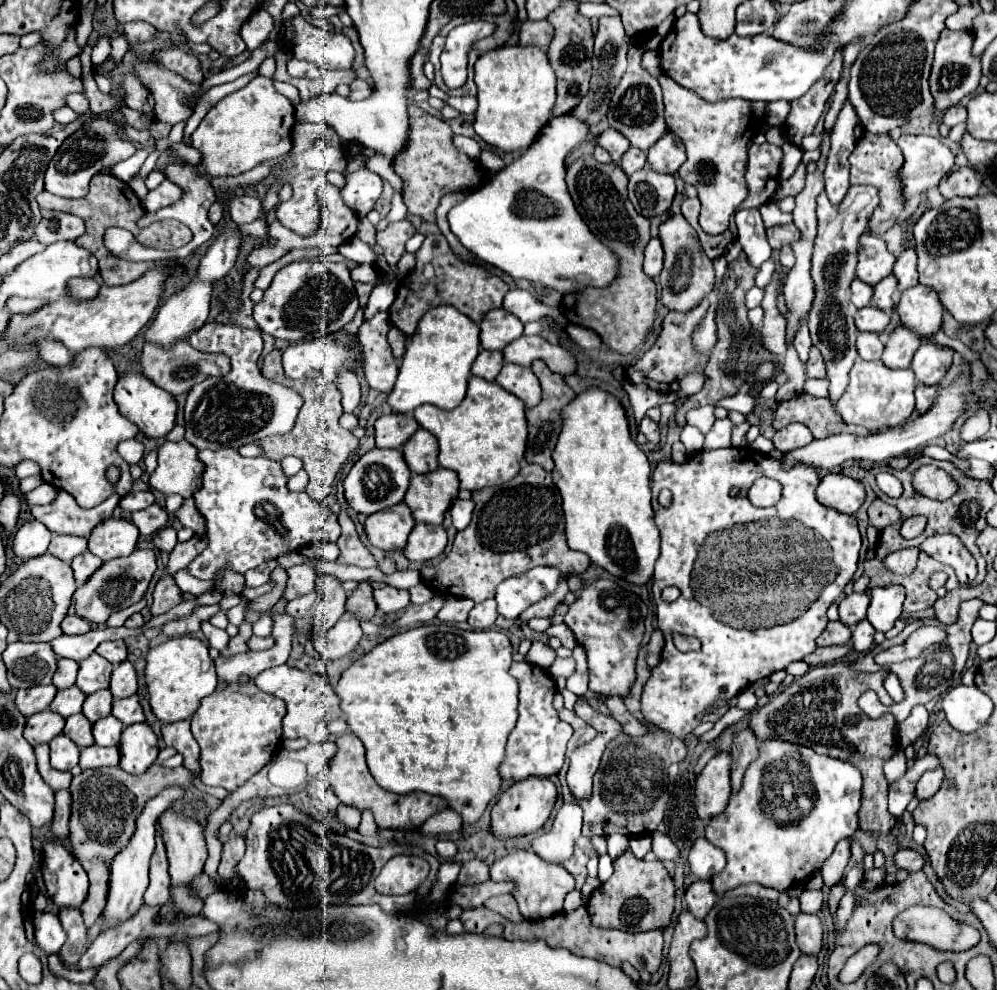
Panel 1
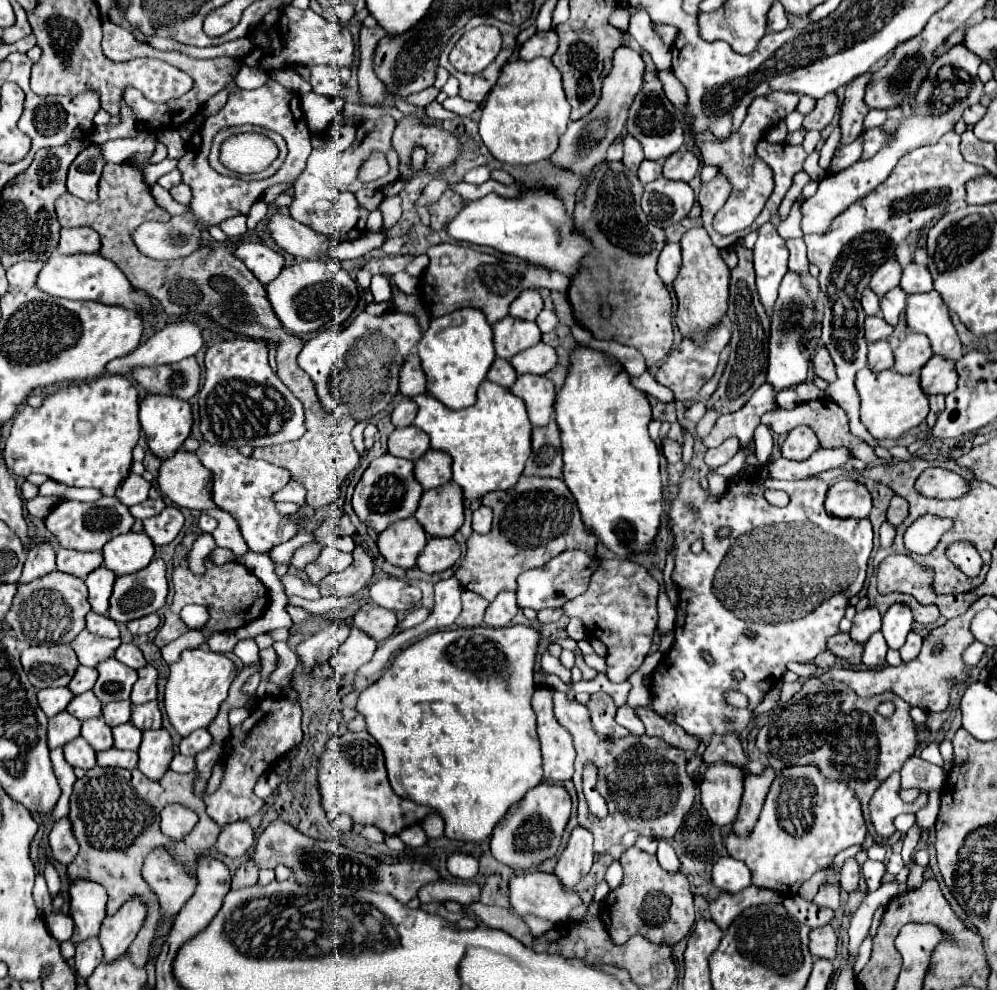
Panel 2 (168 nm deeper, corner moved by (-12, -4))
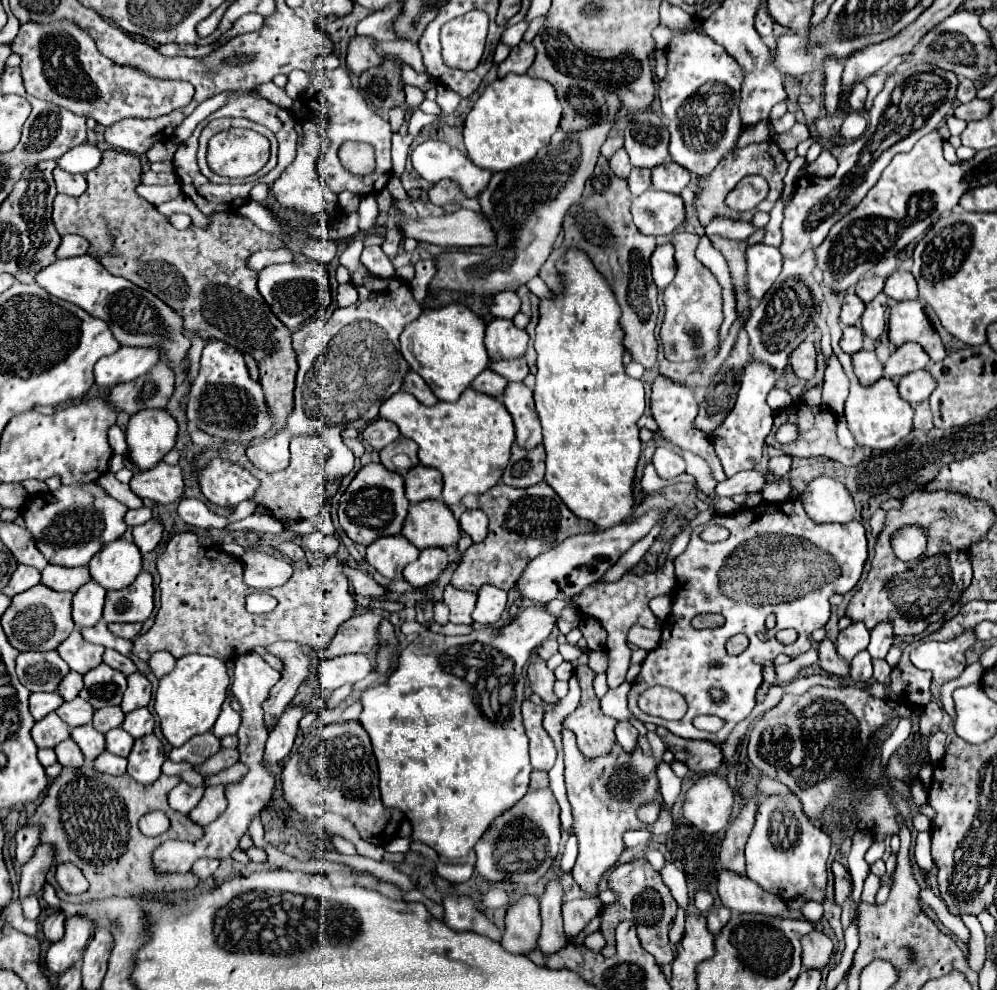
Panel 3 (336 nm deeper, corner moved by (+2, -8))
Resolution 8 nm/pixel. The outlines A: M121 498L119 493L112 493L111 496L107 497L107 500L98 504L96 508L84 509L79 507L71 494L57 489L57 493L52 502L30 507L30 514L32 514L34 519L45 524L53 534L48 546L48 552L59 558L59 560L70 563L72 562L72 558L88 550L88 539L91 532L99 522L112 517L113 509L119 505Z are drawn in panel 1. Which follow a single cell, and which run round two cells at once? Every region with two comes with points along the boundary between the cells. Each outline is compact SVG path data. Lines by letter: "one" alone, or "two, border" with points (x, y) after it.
A: two, border (53, 534), (79, 535), (87, 539)

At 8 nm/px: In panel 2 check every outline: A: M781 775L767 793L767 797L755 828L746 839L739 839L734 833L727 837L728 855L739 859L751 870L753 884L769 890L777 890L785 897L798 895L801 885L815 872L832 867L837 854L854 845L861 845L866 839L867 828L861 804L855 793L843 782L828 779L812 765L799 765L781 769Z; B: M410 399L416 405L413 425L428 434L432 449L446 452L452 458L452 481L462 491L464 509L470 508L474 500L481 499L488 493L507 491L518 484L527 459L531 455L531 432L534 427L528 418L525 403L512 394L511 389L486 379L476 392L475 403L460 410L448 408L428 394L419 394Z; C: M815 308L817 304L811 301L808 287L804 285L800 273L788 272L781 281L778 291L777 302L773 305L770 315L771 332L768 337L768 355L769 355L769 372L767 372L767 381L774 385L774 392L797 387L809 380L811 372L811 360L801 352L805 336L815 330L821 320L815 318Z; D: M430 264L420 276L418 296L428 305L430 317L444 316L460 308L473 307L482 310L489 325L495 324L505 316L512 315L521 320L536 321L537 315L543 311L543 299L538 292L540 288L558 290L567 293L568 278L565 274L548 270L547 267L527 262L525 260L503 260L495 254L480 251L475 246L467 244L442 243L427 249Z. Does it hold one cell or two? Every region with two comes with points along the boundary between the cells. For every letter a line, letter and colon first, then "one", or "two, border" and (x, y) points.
A: one
B: one
C: one
D: two, border (537, 291), (533, 288), (525, 289), (511, 303), (511, 313)

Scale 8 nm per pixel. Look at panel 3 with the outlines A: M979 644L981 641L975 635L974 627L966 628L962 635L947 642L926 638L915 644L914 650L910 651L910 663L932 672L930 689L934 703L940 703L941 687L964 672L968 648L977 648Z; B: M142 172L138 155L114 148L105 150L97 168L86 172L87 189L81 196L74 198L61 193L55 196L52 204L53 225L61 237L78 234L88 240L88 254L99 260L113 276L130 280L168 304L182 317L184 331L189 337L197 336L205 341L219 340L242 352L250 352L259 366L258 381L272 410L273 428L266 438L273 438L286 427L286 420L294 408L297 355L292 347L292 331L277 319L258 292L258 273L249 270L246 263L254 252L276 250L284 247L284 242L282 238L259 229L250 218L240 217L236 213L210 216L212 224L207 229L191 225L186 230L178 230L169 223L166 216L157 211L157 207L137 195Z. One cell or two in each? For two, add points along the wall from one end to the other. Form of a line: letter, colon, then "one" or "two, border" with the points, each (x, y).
A: one
B: one

